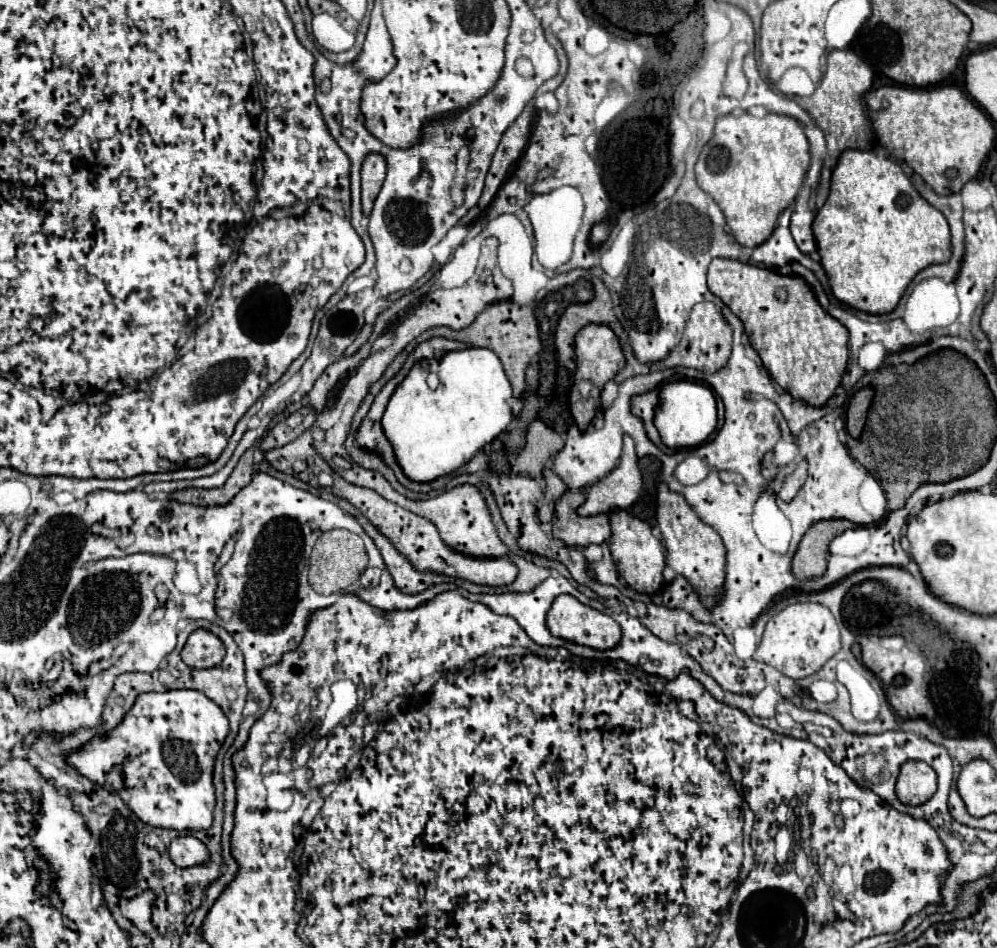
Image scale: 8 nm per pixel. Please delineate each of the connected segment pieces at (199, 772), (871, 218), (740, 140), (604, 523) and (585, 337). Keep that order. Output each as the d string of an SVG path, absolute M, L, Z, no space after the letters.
M168 690L138 694L134 706L122 718L122 724L106 736L96 736L80 750L70 752L66 764L78 770L84 778L96 782L96 770L108 770L122 764L122 788L116 792L124 804L150 826L172 830L204 830L212 826L214 786L212 770L214 758L228 734L228 718L204 692L198 690Z
M846 150L832 172L832 188L824 206L818 210L812 232L820 254L820 264L826 270L832 294L850 308L868 314L892 312L912 278L932 266L950 260L950 230L944 214L928 204L902 168L890 158L878 158L866 150Z
M744 112L742 116L728 114L716 120L714 136L706 142L696 162L696 182L722 208L726 224L736 242L754 248L760 246L772 234L778 216L794 202L808 168L810 168L808 138L804 134L804 126L798 120L780 114L766 114L762 118L756 118Z
M566 494L556 504L556 522L552 526L552 536L566 546L586 548L590 544L602 544L610 538L610 522L606 514L578 516L576 508L570 504L570 494Z
M588 324L582 328L576 336L576 374L574 374L574 386L570 394L570 410L574 416L576 426L580 432L586 432L592 418L596 416L600 408L600 392L608 380L612 380L618 370L622 370L626 364L626 358L622 354L622 346L618 336L608 328L606 324Z

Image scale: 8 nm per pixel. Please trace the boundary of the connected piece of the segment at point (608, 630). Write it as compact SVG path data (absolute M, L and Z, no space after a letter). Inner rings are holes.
M562 594L562 596L554 598L554 604L550 606L550 612L546 614L546 626L550 628L550 632L554 636L560 636L564 640L570 640L570 642L576 642L576 644L582 644L582 646L590 646L590 648L596 648L596 650L614 648L620 642L620 636L622 636L620 626L608 614L578 602L570 594Z

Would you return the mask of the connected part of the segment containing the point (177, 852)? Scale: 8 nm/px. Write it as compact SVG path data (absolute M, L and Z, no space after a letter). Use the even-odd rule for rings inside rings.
M192 836L174 838L170 844L170 860L178 868L204 864L204 862L208 862L208 850L198 838L192 838Z

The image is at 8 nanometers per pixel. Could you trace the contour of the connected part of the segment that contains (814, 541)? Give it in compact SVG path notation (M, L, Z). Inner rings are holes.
M848 520L816 522L804 534L804 538L794 554L794 560L792 560L794 576L798 576L798 580L812 580L812 578L822 576L822 572L826 572L830 540L848 528L854 528L854 524Z

